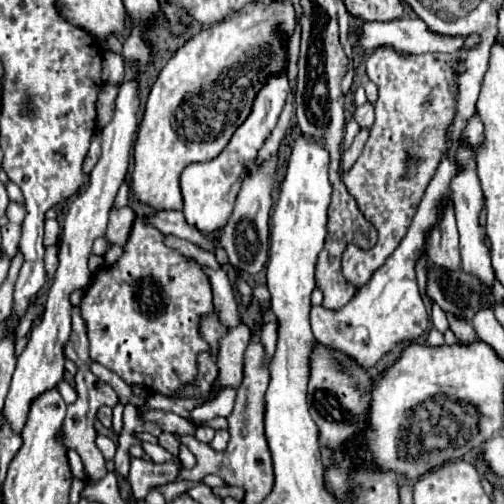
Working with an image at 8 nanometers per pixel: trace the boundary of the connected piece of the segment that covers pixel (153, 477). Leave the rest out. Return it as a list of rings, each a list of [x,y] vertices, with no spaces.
[[[131,457],[129,485],[133,489],[133,497],[145,499],[151,487],[176,481],[179,469],[181,469],[181,463],[177,457],[167,463],[149,463],[149,461]]]

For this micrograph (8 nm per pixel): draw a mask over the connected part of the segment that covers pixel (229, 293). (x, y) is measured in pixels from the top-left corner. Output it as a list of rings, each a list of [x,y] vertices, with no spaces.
[[[205,267],[205,273],[209,275],[211,287],[213,287],[213,297],[215,297],[215,307],[219,313],[219,321],[225,327],[233,327],[233,323],[239,323],[239,305],[231,287],[231,281],[223,269],[209,269]]]

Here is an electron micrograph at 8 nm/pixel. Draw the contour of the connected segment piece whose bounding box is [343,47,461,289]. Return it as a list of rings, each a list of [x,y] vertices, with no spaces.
[[[377,47],[371,55],[367,55],[367,77],[379,87],[379,99],[375,103],[375,125],[369,131],[369,139],[365,143],[363,153],[351,171],[343,173],[343,183],[349,193],[357,199],[357,205],[365,219],[377,229],[379,239],[371,249],[359,249],[349,243],[343,253],[343,275],[347,283],[361,289],[373,277],[373,273],[385,263],[385,259],[395,251],[395,247],[405,237],[409,227],[409,219],[413,219],[413,211],[417,211],[417,199],[421,199],[421,191],[429,185],[433,171],[437,171],[437,163],[449,149],[447,129],[455,119],[457,111],[457,67],[461,55],[447,53],[423,53],[423,55],[407,55],[403,57],[393,47]]]

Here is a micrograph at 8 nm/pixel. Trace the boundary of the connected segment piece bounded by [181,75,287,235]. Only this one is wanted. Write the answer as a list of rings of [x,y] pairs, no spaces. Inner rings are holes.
[[[277,75],[277,79],[269,79],[269,83],[265,83],[265,87],[259,91],[257,103],[253,103],[249,119],[235,131],[235,135],[231,137],[229,145],[221,151],[221,155],[205,163],[193,163],[185,167],[185,171],[181,173],[181,193],[185,201],[183,215],[189,225],[195,225],[201,233],[207,235],[225,227],[235,205],[239,181],[254,167],[259,149],[263,147],[265,139],[277,125],[277,117],[285,105],[285,97],[287,97],[287,75]]]

